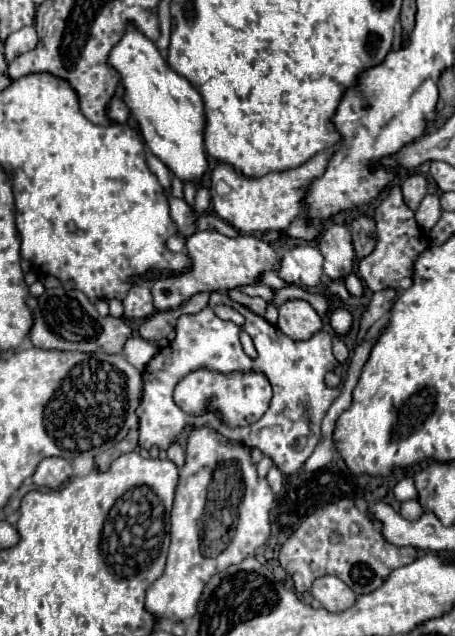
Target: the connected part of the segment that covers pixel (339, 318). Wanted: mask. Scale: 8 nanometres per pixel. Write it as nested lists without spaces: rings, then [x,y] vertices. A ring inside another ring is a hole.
[[[334,308],[328,312],[328,322],[336,336],[346,336],[352,328],[352,314],[346,308]]]

